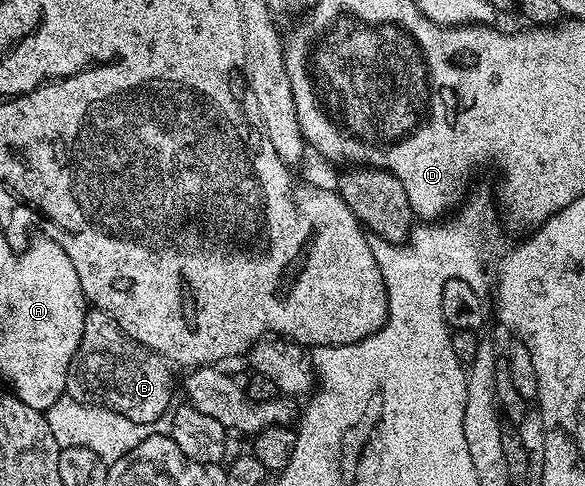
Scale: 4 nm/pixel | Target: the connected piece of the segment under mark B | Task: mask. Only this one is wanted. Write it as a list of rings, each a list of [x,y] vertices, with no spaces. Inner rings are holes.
[[[89,308],[85,312],[79,348],[67,372],[65,394],[83,404],[105,406],[136,422],[157,424],[165,409],[167,414],[173,398],[173,374],[169,370],[172,370],[170,363],[127,337],[107,312]]]

